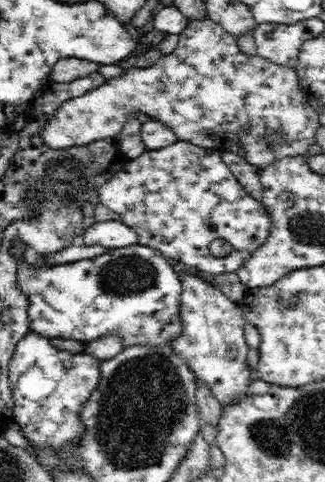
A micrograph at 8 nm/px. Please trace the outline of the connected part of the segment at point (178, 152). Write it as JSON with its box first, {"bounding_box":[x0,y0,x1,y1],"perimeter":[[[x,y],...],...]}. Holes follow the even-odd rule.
{"bounding_box":[97,140,271,274],"perimeter":[[[183,140],[160,149],[147,150],[125,162],[97,192],[100,202],[116,212],[120,220],[139,235],[139,244],[160,250],[165,259],[171,262],[207,274],[231,274],[240,270],[255,250],[267,242],[271,230],[271,215],[267,207],[247,194],[223,161],[221,152]],[[216,238],[225,239],[231,245],[228,257],[216,258],[211,255],[209,244]]]}

